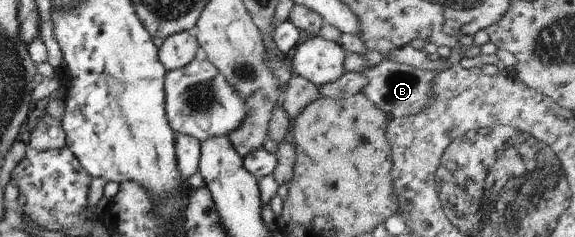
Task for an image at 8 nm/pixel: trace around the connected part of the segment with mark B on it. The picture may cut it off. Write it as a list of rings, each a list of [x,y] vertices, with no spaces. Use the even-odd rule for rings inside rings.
[[[381,60],[377,65],[365,71],[369,83],[361,93],[391,119],[412,116],[424,110],[432,101],[432,80],[441,71],[425,71],[409,64],[400,64],[391,60]]]

